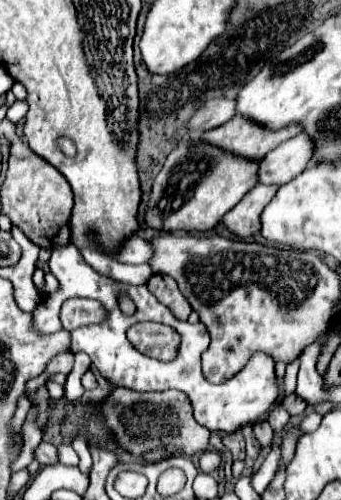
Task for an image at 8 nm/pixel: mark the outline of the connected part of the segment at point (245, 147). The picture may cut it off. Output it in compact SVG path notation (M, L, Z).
M236 114L232 120L218 126L216 130L204 132L202 140L208 144L216 144L216 148L222 148L226 152L238 154L246 160L262 160L262 156L266 156L272 148L300 134L300 130L300 126L288 126L284 130L272 132Z

